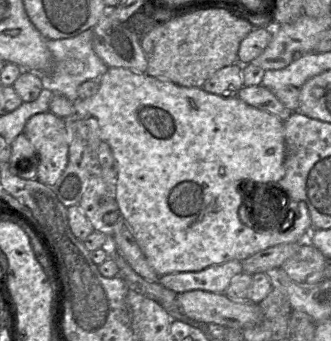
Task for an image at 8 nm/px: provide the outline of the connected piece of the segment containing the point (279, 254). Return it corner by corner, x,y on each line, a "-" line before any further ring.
302,243
279,244
257,252
243,261
243,272
253,275
265,273
272,268
280,268
290,258

